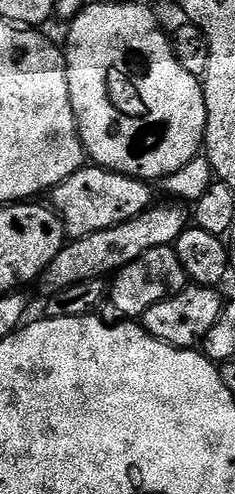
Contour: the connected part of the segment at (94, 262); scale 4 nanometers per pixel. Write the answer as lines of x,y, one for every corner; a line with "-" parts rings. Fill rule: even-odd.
176,201
157,202
130,221
122,221
122,225
113,225
110,229
102,229
102,233
90,233
90,237
82,237
65,242
64,247
50,261
42,276
42,283
48,286
49,292
61,291
70,285
78,285
82,281
94,281
115,276
130,261
138,261
142,253
150,253
150,249
171,247
190,226
190,215
183,211

